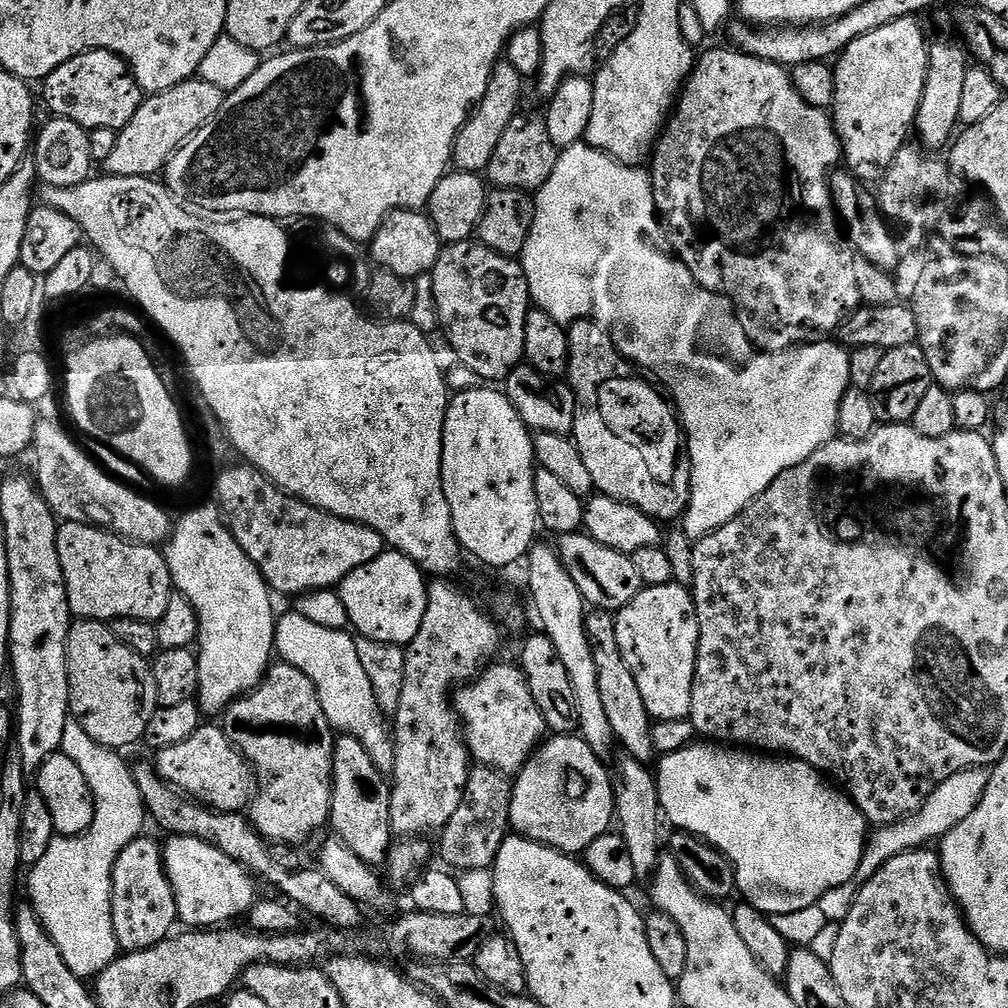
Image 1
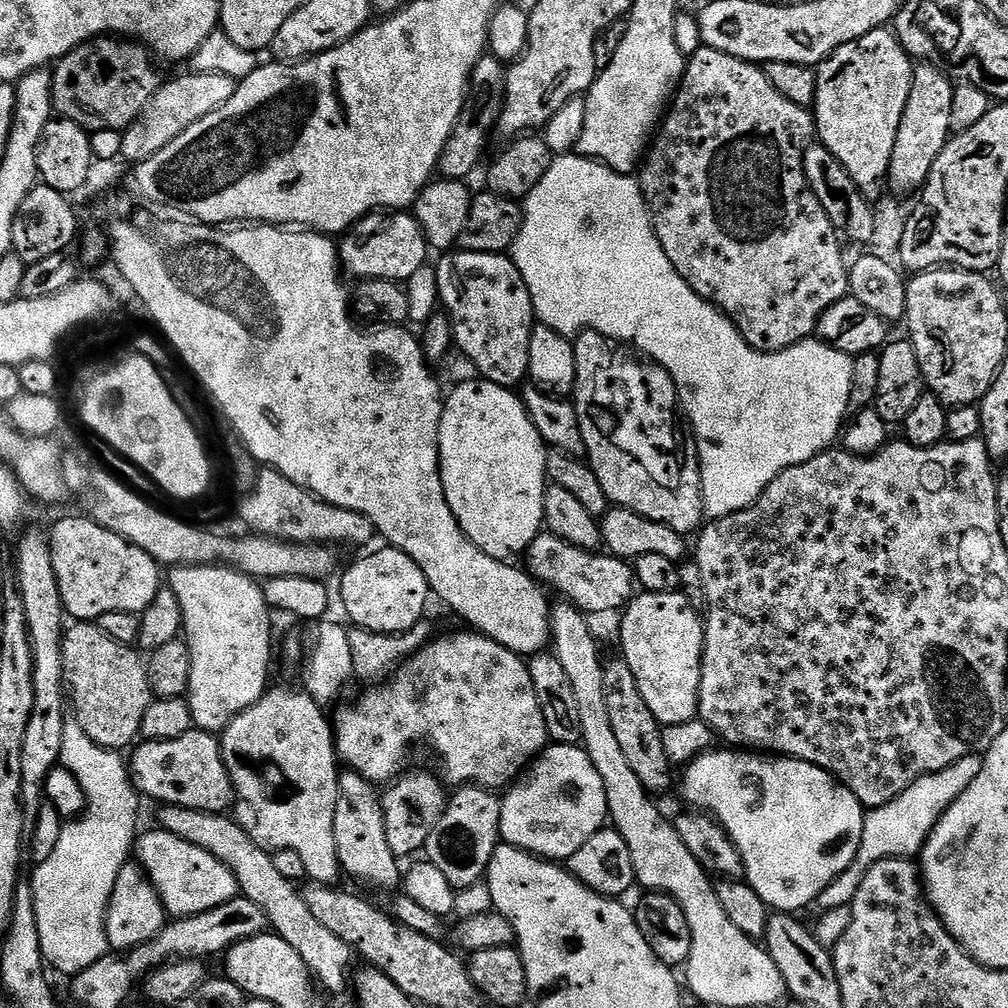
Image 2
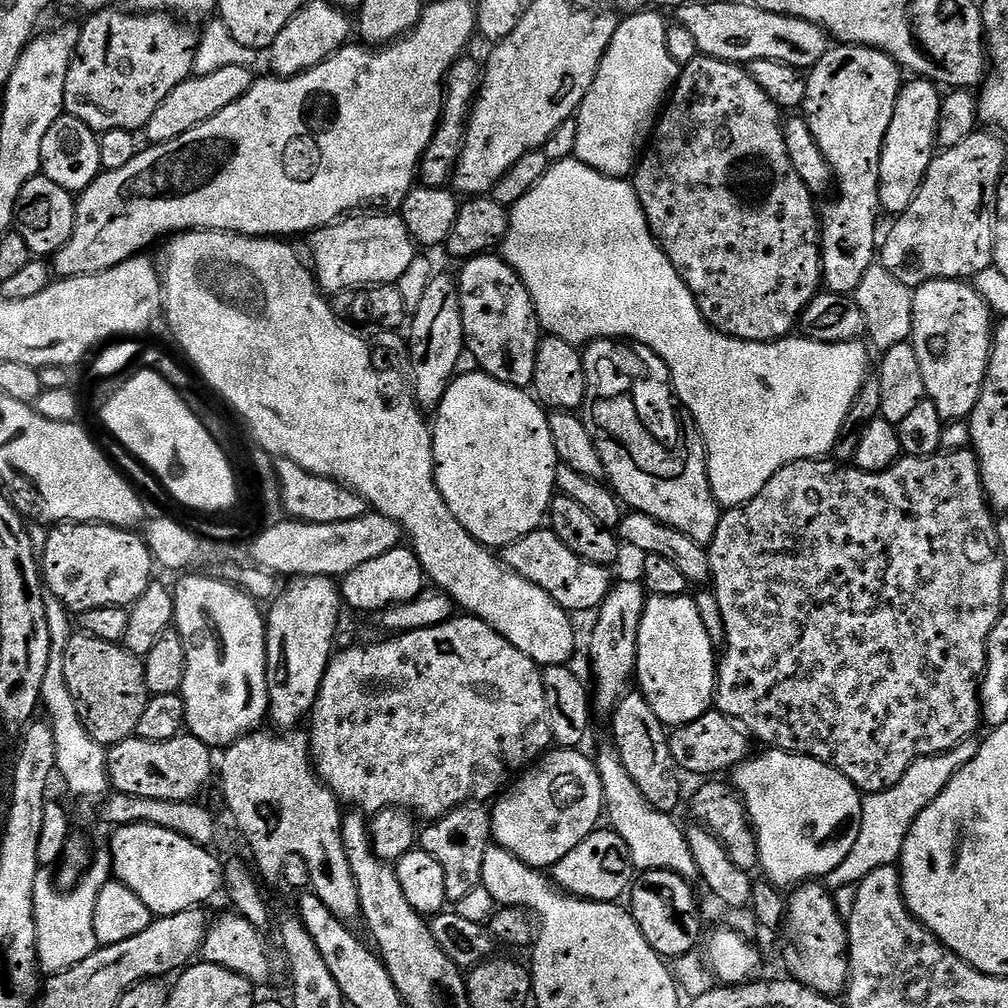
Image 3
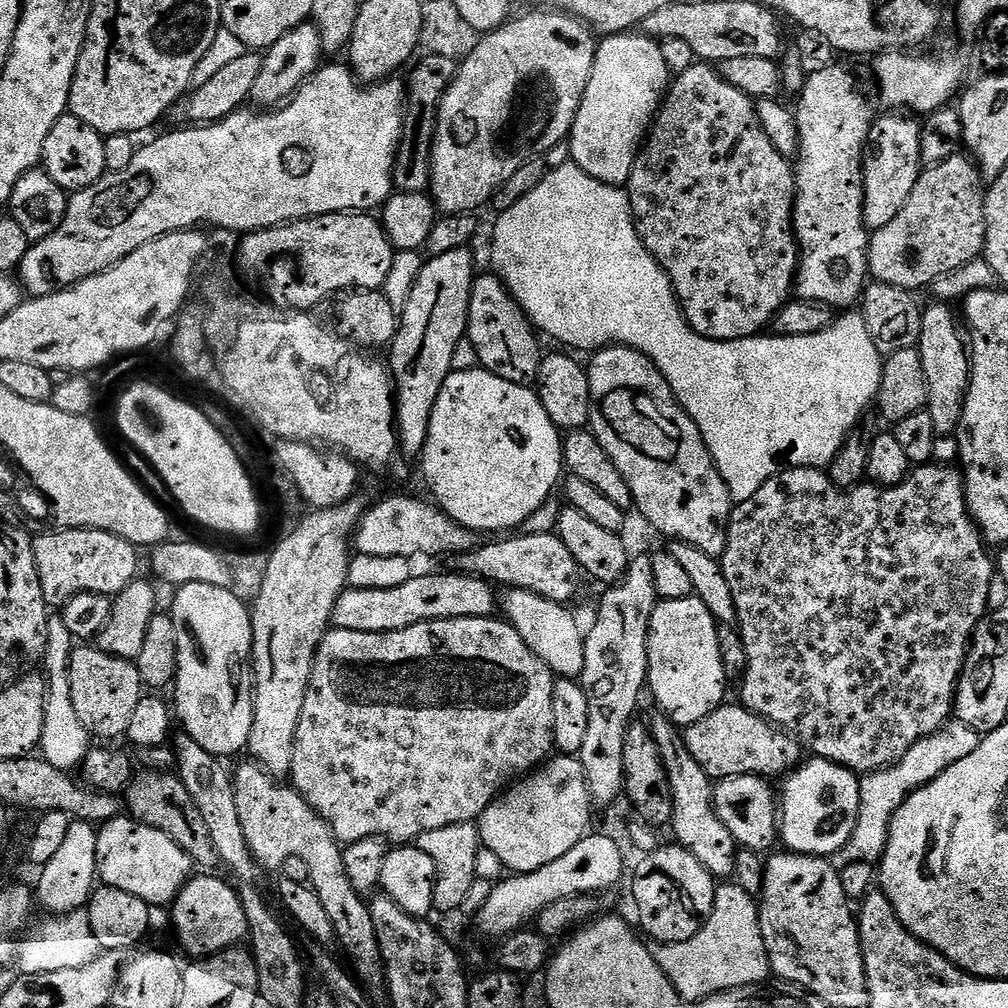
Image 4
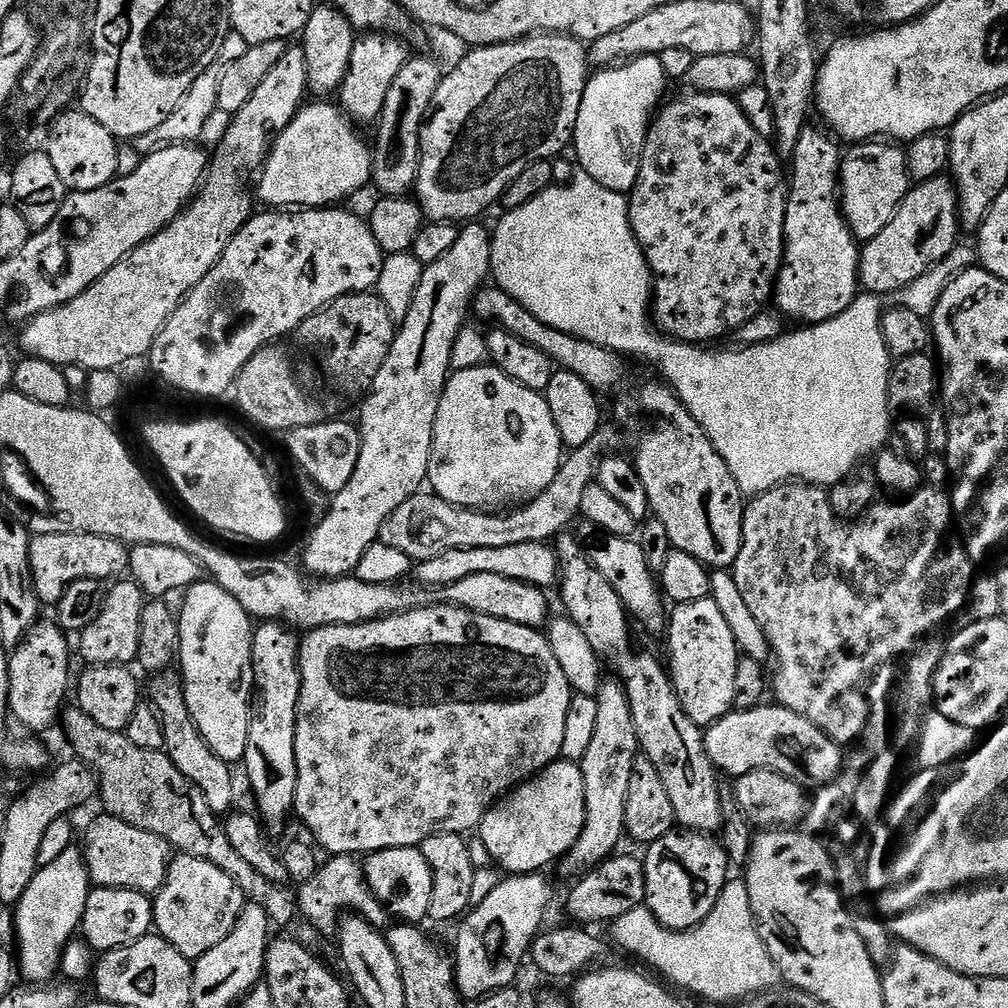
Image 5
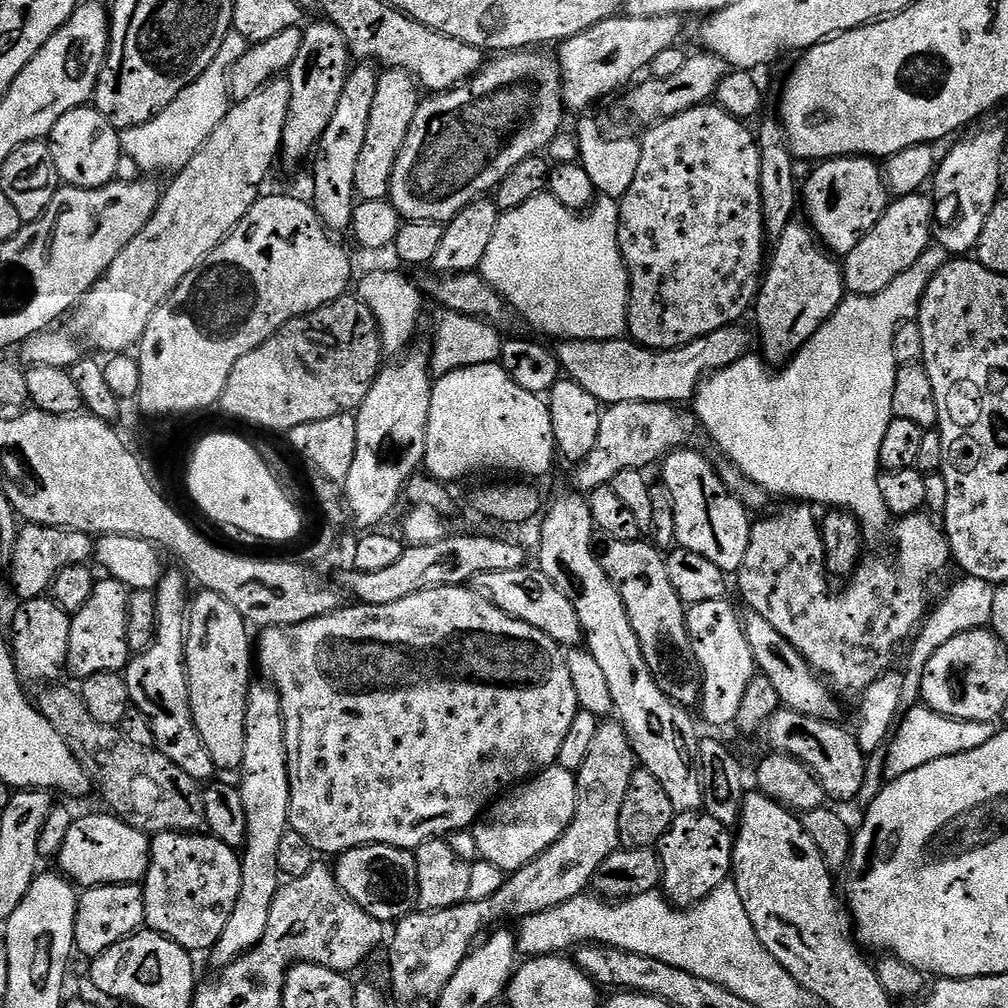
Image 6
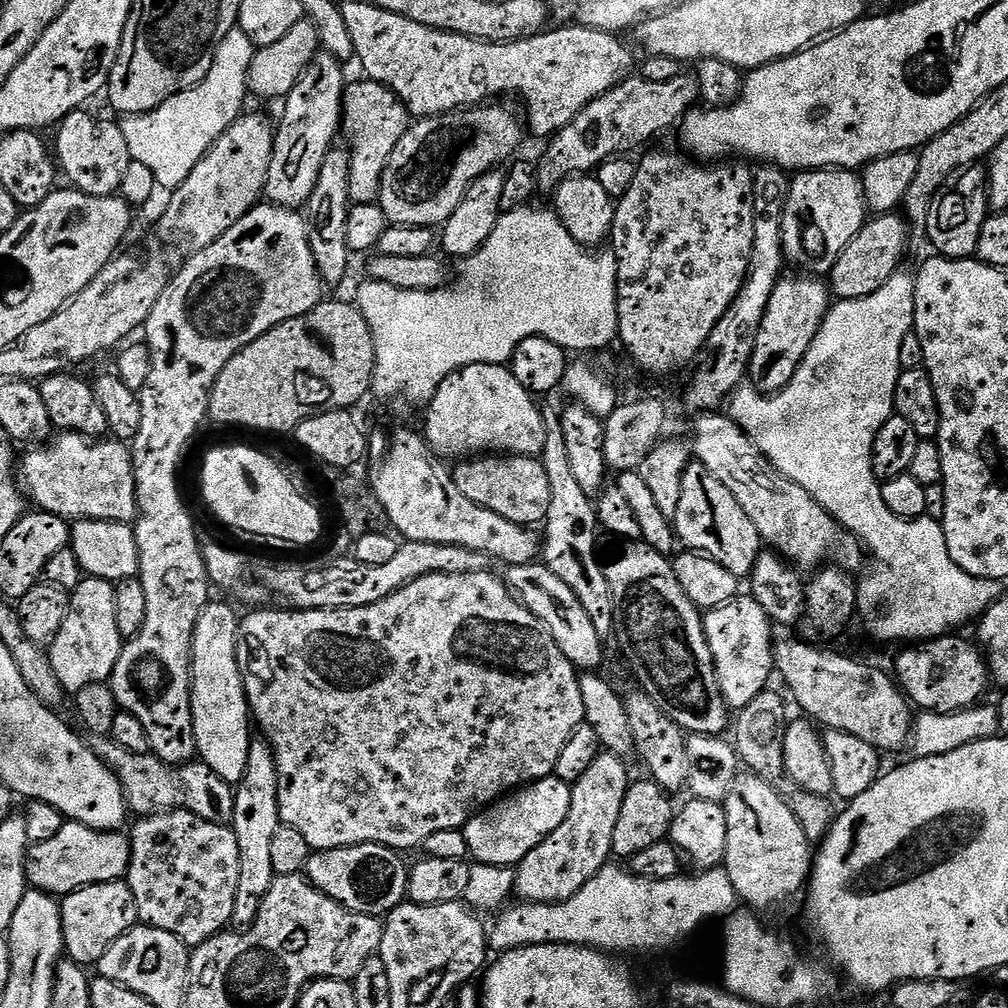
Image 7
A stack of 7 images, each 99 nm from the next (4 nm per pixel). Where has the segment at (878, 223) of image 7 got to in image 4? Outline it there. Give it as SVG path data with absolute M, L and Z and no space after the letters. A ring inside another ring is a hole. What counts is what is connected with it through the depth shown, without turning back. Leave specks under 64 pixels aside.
M967 155L946 158L946 162L925 167L914 190L910 190L910 198L906 198L906 206L898 210L898 215L887 226L871 233L868 242L868 270L871 279L909 290L927 289L938 278L942 278L942 274L958 270L958 266L971 260L981 259L986 238L985 195L986 181Z

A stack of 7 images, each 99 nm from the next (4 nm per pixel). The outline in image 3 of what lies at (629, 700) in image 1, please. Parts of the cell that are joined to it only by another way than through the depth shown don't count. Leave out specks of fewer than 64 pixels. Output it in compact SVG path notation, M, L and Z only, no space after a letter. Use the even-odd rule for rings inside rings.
M638 690L625 692L612 710L610 723L611 743L622 758L622 766L626 766L626 771L630 778L634 778L638 790L642 790L646 802L650 802L650 806L654 806L654 810L659 812L675 813L675 808L680 804L682 773L670 754L669 729L660 721L658 714L650 710L650 702L646 702L646 698Z

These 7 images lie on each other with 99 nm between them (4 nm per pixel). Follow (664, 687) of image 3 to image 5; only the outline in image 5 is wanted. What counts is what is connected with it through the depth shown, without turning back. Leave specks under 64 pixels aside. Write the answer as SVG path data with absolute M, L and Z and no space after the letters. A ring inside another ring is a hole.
M710 598L675 605L666 620L668 660L666 668L690 722L707 726L718 722L734 708L734 674L738 674L741 651L730 634L730 622Z

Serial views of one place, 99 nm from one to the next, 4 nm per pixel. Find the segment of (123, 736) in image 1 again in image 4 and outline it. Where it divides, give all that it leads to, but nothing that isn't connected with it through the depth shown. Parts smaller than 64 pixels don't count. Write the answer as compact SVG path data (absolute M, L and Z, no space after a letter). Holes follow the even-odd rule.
M76 646L72 649L68 673L74 711L89 737L96 739L97 736L100 742L116 742L119 736L120 739L127 737L130 718L134 715L140 697L146 692L146 685L135 663L106 654L98 646Z

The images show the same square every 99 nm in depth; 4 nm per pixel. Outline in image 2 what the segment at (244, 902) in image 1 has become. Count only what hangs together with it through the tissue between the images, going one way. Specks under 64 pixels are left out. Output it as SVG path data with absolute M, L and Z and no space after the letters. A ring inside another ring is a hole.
M163 830L148 832L139 837L134 845L134 856L145 874L150 878L150 882L158 890L158 894L164 903L164 911L169 917L183 918L202 914L206 910L214 910L216 906L222 906L222 902L230 902L238 895L236 879L234 874L218 858L206 854L206 850L198 850L198 846L190 846L190 842L182 842L174 834Z

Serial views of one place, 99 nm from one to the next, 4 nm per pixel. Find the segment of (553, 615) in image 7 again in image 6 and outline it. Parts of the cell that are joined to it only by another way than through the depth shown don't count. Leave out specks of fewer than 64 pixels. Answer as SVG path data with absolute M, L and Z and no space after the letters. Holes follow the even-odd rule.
M525 566L518 570L478 574L474 584L506 614L542 630L542 634L546 634L557 644L576 646L581 643L582 633L578 612L574 610L574 606L570 606L570 598L566 598L566 594L562 594L562 590L558 590L558 586L554 586L554 582L550 582L550 578L546 578L546 574L541 572L539 567Z

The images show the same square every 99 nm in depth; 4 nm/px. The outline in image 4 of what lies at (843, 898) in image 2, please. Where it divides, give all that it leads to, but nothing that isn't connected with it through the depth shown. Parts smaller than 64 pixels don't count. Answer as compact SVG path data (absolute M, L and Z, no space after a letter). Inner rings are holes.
M949 722L934 734L914 742L910 750L897 764L883 768L880 772L870 772L860 776L860 805L858 806L858 822L854 826L854 834L842 850L838 850L830 858L832 865L838 870L852 868L855 864L872 864L883 857L888 845L888 831L892 825L892 815L900 809L902 802L912 792L917 792L922 785L936 780L954 762L962 762L966 754L974 754L978 750L982 736L970 726L959 722Z

